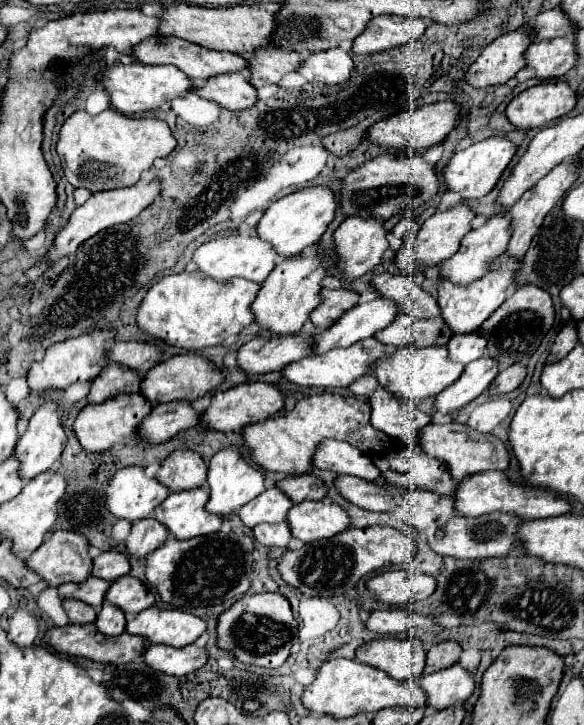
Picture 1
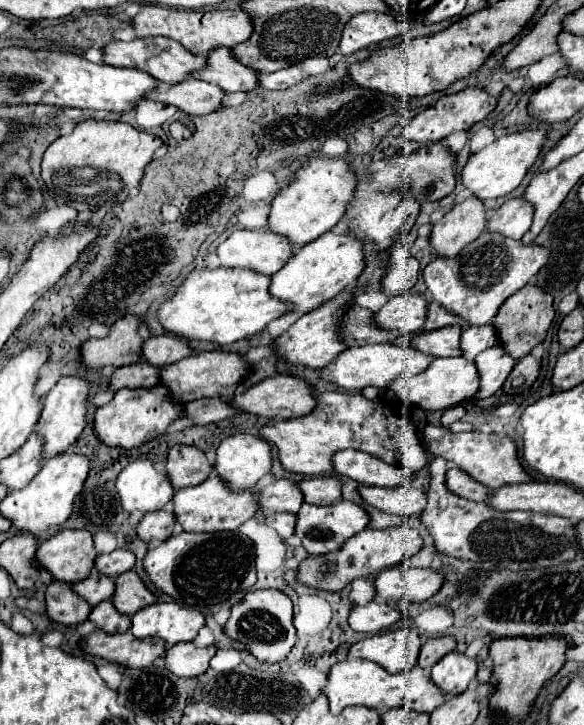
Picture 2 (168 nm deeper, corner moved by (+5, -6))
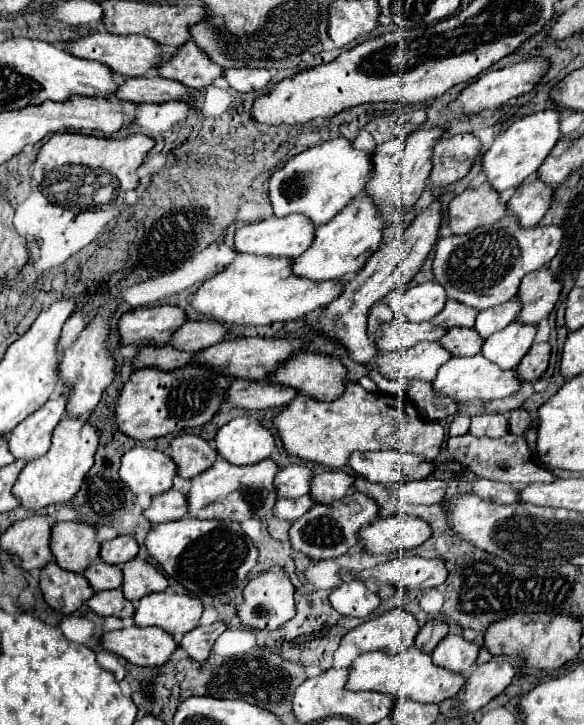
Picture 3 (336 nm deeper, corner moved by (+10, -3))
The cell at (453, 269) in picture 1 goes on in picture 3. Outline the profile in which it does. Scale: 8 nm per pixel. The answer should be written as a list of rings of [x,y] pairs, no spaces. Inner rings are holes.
[[[534,179],[530,185],[518,185],[512,199],[506,203],[506,209],[516,217],[518,225],[528,229],[538,225],[546,207],[550,207],[552,191],[540,179]]]

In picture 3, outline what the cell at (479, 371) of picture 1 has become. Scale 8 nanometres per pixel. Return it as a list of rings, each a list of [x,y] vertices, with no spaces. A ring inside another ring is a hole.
[[[510,323],[504,331],[498,331],[484,341],[482,355],[504,371],[514,369],[526,355],[526,351],[532,347],[534,335],[536,335],[534,325]]]

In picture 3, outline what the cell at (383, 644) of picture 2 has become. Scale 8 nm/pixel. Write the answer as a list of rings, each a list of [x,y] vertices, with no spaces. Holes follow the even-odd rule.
[[[392,609],[352,629],[342,641],[354,643],[360,651],[386,651],[396,655],[414,645],[420,627],[412,613]]]

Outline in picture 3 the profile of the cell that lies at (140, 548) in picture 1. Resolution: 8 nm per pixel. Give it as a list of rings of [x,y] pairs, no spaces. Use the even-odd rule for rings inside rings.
[[[170,489],[166,495],[154,497],[150,507],[144,511],[144,517],[152,525],[184,519],[184,515],[186,515],[186,495],[174,489]]]

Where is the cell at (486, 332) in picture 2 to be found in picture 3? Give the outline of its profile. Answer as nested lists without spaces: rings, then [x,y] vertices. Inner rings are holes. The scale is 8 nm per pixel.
[[[506,301],[502,305],[498,305],[498,307],[480,311],[478,317],[476,317],[476,323],[474,323],[474,331],[482,339],[488,339],[496,331],[502,331],[504,327],[508,327],[516,319],[518,311],[520,311],[520,303],[518,301]]]

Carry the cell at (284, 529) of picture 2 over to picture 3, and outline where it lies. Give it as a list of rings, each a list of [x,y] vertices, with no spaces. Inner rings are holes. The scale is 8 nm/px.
[[[310,495],[298,497],[298,499],[294,499],[294,501],[290,501],[290,499],[278,499],[276,505],[274,505],[274,517],[284,519],[284,521],[296,521],[296,519],[300,519],[312,505],[314,505],[314,501],[310,499]]]

